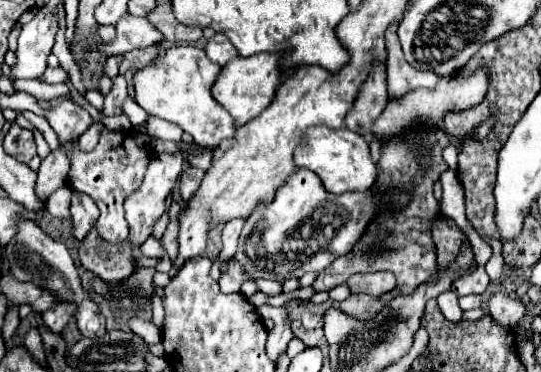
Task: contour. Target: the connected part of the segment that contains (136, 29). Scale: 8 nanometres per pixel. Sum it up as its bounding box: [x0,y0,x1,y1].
[97,16,163,56]

